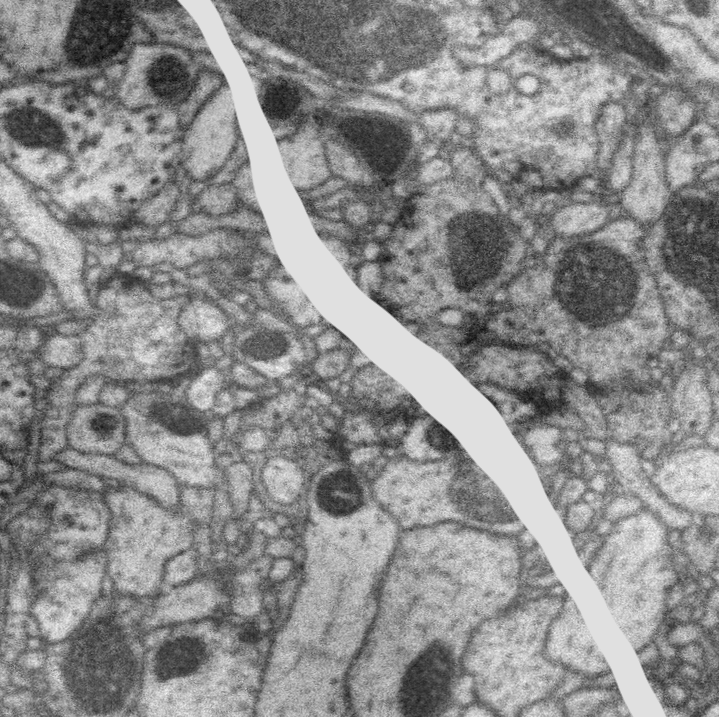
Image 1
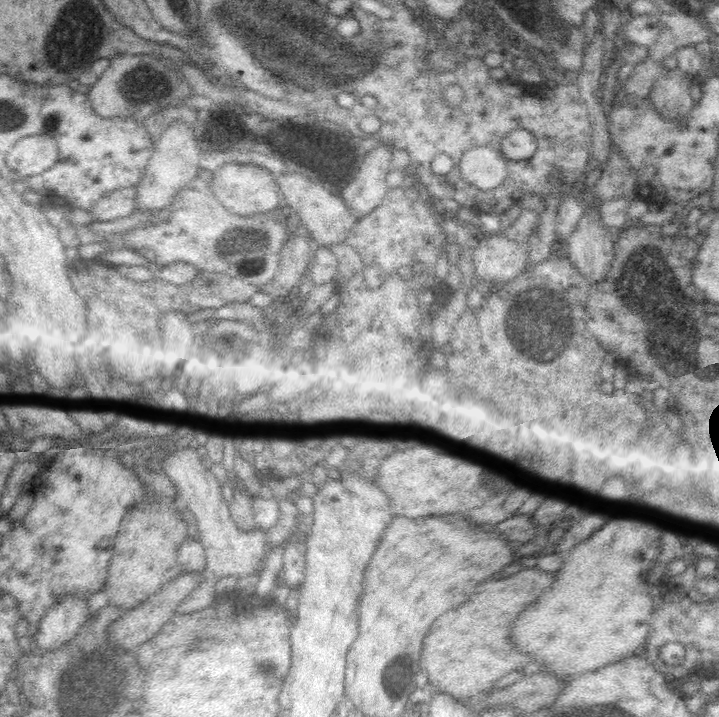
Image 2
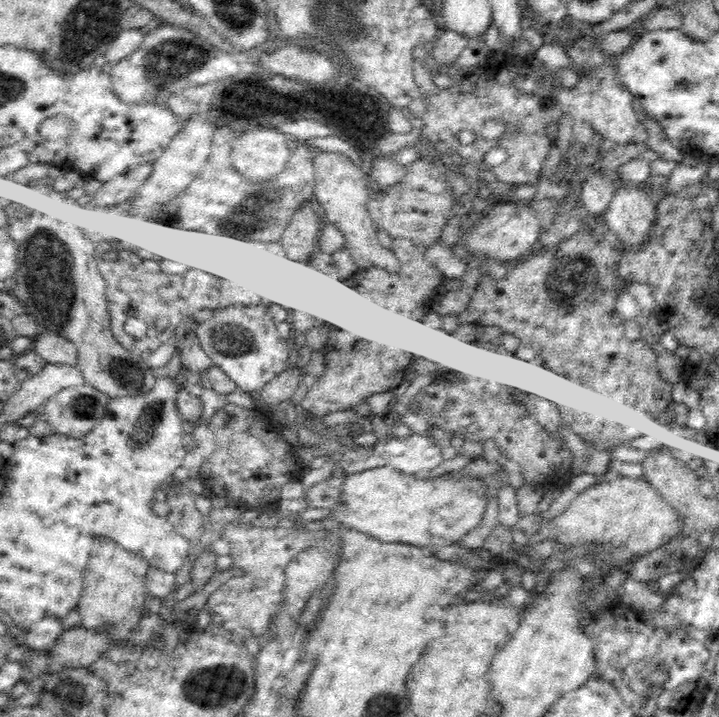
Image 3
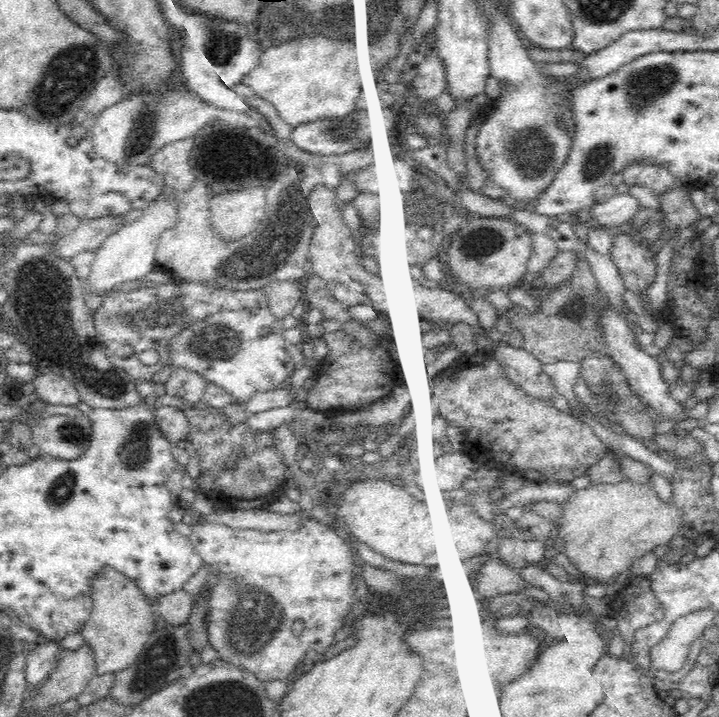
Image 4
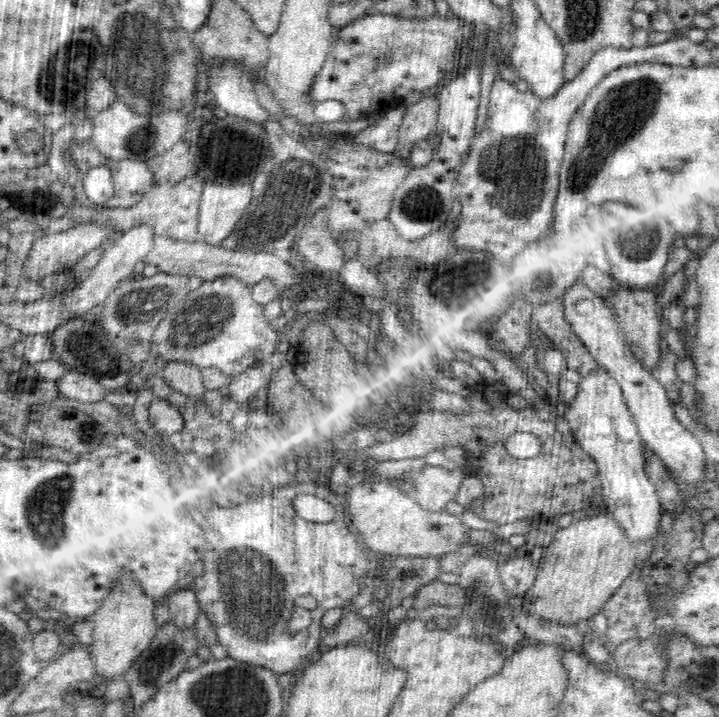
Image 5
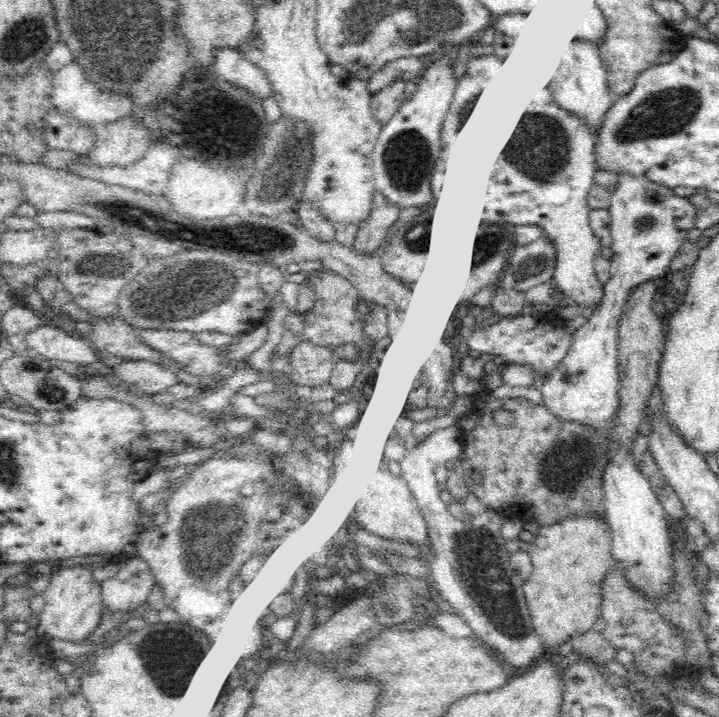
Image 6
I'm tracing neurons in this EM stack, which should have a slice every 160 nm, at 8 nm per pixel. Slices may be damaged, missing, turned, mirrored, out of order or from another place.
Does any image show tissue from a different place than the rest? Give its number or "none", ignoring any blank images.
none

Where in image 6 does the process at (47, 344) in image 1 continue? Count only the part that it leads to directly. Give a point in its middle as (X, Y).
(52, 343)

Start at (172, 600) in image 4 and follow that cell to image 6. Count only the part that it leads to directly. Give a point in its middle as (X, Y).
(127, 591)

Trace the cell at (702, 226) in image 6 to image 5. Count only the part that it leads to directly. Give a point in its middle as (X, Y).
(684, 220)

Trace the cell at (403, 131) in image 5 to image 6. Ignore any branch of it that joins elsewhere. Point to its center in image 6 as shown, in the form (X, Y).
(385, 104)

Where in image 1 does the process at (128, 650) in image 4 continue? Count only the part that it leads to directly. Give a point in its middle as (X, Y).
(143, 538)

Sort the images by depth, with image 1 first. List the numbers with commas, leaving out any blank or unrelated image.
1, 2, 3, 4, 5, 6

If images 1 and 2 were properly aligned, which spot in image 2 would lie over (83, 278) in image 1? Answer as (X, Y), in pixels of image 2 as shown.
(51, 261)

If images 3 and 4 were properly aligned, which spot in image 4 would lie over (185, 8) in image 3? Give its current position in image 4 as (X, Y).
(168, 51)

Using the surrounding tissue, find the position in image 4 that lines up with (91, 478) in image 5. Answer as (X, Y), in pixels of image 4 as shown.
(87, 490)

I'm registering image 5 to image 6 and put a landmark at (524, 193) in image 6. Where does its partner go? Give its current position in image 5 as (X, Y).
(505, 228)

